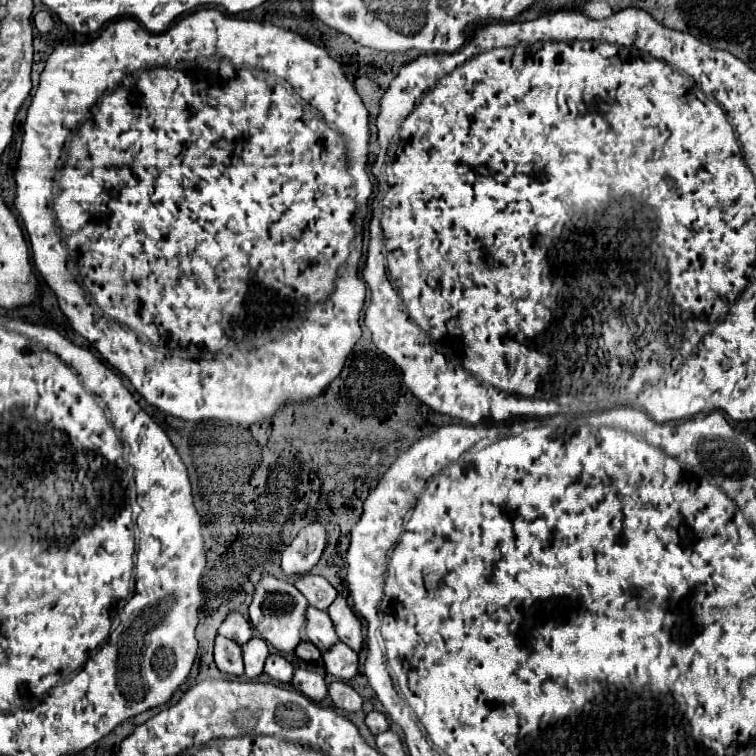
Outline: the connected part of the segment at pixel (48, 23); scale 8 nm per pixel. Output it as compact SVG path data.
M47 9L39 11L39 13L35 15L33 23L35 23L35 27L37 27L39 33L49 33L49 31L53 29L53 17L51 17L51 13L49 13Z

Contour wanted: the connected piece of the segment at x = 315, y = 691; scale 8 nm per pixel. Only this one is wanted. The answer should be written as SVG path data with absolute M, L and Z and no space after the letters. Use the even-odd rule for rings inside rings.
M297 669L295 675L293 675L293 681L291 685L305 693L311 701L323 701L325 695L327 695L327 685L323 681L323 677L319 673L313 673L313 671L305 671L305 669Z

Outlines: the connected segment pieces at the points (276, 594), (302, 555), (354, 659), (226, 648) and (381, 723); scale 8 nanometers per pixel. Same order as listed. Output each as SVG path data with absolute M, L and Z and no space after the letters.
M265 577L255 587L255 597L253 603L249 605L249 619L259 637L273 645L279 653L293 653L295 647L301 643L301 631L305 627L305 609L307 601L297 591L293 581Z
M307 525L299 531L293 543L281 555L281 571L285 577L299 577L311 571L311 567L319 561L325 547L325 527L323 525Z
M335 643L323 657L327 673L331 673L337 679L349 681L357 675L359 669L359 657L353 649L349 649L345 643Z
M225 637L215 639L215 665L225 675L243 675L243 661L241 661L241 647Z
M371 711L371 713L367 713L367 719L365 719L365 723L367 723L367 727L369 727L369 731L371 731L373 735L385 733L385 731L389 729L389 723L387 723L385 715L383 715L383 713L377 713L377 711Z

